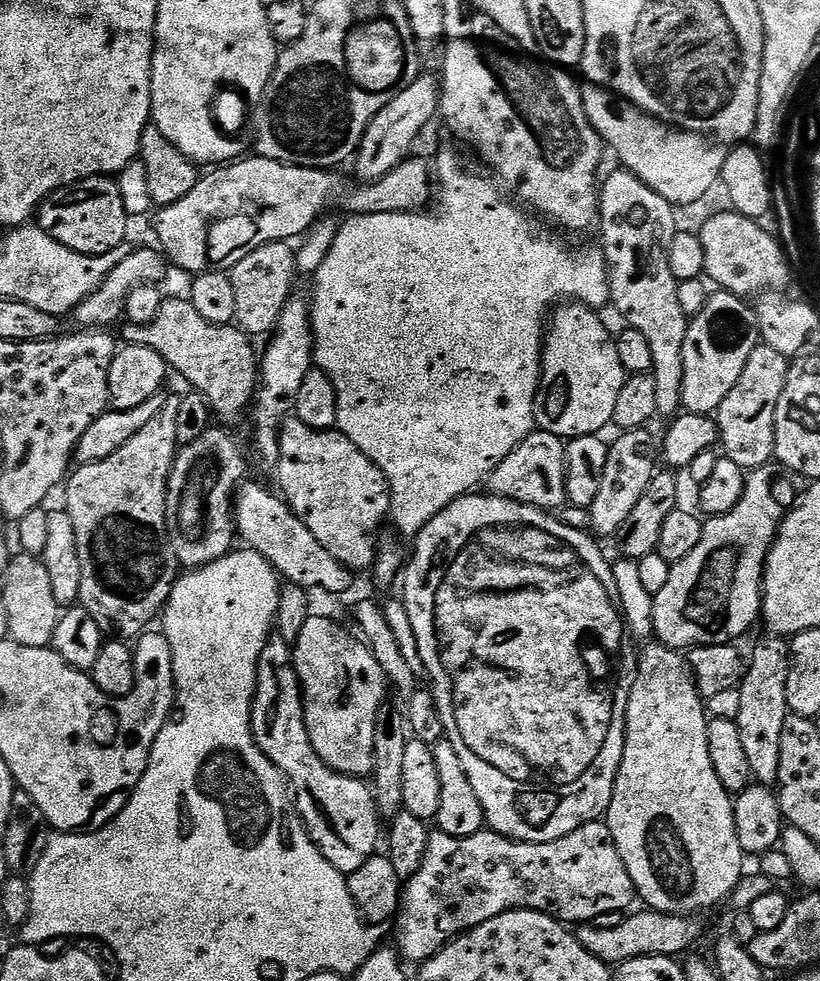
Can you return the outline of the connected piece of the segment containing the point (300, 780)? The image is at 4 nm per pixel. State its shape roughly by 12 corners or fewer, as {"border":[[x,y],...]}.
{"border":[[293,645],[258,666],[252,733],[295,789],[326,862],[377,855],[382,819],[361,777],[326,766],[304,721]]}

